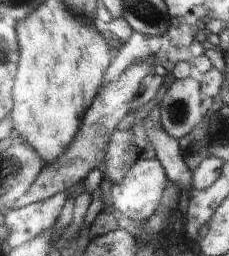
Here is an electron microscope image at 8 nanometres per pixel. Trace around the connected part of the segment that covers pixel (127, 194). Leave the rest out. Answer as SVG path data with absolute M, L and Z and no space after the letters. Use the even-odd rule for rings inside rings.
M140 160L124 184L114 184L110 194L116 211L124 212L128 218L148 220L159 211L172 183L163 161Z

